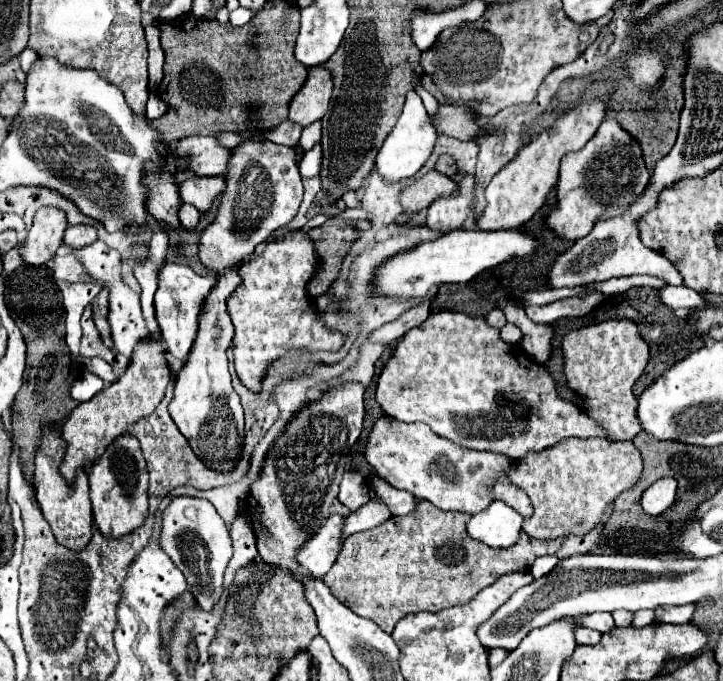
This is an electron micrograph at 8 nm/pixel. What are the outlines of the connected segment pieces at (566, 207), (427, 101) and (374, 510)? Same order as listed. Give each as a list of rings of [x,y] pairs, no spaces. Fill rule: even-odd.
[[[605,118],[583,150],[571,152],[561,160],[561,174],[557,184],[559,204],[549,214],[547,224],[557,232],[557,236],[565,240],[585,238],[597,222],[599,214],[605,212],[607,206],[619,202],[621,196],[641,194],[647,182],[649,172],[645,168],[639,142],[633,140],[617,124],[617,120]]]
[[[417,82],[417,86],[415,86],[415,92],[421,96],[423,106],[427,108],[427,114],[429,114],[429,116],[435,116],[435,114],[437,114],[437,106],[439,106],[439,104],[437,104],[437,100],[435,100],[429,92],[425,92],[425,90],[421,88],[421,84],[419,84],[419,82]]]
[[[367,502],[365,506],[361,506],[359,510],[355,510],[355,512],[351,512],[347,516],[343,540],[353,532],[361,532],[361,530],[367,530],[367,528],[375,528],[377,524],[383,524],[389,516],[391,516],[391,512],[389,512],[389,508],[385,504]]]

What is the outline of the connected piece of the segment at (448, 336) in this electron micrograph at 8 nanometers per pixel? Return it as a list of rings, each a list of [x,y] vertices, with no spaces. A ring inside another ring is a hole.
[[[445,310],[445,312],[431,314],[421,326],[409,330],[409,332],[401,338],[401,342],[397,344],[393,358],[385,364],[383,374],[379,376],[379,382],[377,382],[377,394],[375,394],[375,396],[377,396],[377,402],[383,406],[383,410],[385,410],[387,416],[393,416],[393,418],[397,418],[397,420],[401,420],[401,422],[425,422],[425,424],[431,426],[431,430],[433,430],[435,434],[439,434],[439,436],[443,436],[443,438],[447,438],[447,440],[451,440],[451,442],[455,442],[455,444],[459,444],[459,446],[473,448],[473,450],[489,450],[489,452],[505,454],[505,456],[509,456],[511,460],[521,460],[521,458],[525,458],[525,454],[529,454],[529,452],[541,452],[541,450],[553,446],[555,442],[563,442],[565,438],[571,438],[571,436],[575,436],[575,438],[593,438],[593,436],[599,436],[599,438],[603,436],[603,438],[607,438],[605,428],[601,428],[593,418],[587,418],[587,414],[585,414],[581,408],[577,408],[575,404],[565,402],[565,400],[559,398],[555,380],[553,380],[553,376],[549,374],[549,370],[547,370],[543,364],[533,362],[519,346],[505,344],[505,342],[499,338],[499,330],[493,328],[493,326],[489,326],[489,324],[485,322],[485,318],[471,318],[471,316],[459,314],[459,312],[447,312],[447,310]]]

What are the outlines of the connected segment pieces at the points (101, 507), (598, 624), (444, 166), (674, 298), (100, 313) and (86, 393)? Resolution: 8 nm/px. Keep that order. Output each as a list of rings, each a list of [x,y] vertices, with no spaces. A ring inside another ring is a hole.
[[[131,434],[117,438],[97,460],[97,464],[91,466],[89,474],[93,518],[97,530],[105,534],[105,538],[123,538],[125,534],[131,534],[133,530],[143,526],[149,508],[147,486],[149,486],[149,472],[147,462],[139,448],[139,440]]]
[[[595,612],[579,618],[580,626],[607,633],[615,628],[613,616],[609,612]]]
[[[442,154],[438,158],[437,164],[435,164],[435,168],[437,168],[437,172],[441,172],[441,174],[445,174],[445,176],[449,176],[449,178],[453,178],[453,176],[457,174],[455,158],[447,154]]]
[[[665,286],[661,290],[661,300],[671,306],[673,310],[677,308],[707,308],[707,300],[695,292],[689,290],[687,286]]]
[[[105,288],[95,296],[93,300],[93,322],[105,342],[107,348],[113,348],[113,340],[111,340],[111,334],[109,334],[109,322],[107,322],[107,314],[109,314],[109,296],[105,294]]]
[[[85,370],[81,374],[81,378],[71,386],[71,398],[77,400],[77,402],[87,402],[97,392],[101,392],[103,388],[105,388],[105,382],[99,376],[95,376],[95,374],[91,374],[91,372]]]

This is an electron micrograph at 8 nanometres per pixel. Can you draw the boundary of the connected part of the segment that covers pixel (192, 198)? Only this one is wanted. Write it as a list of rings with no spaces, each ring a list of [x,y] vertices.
[[[191,176],[185,182],[179,184],[181,200],[187,204],[193,204],[199,212],[207,212],[217,196],[221,196],[225,190],[225,178],[199,178]]]

